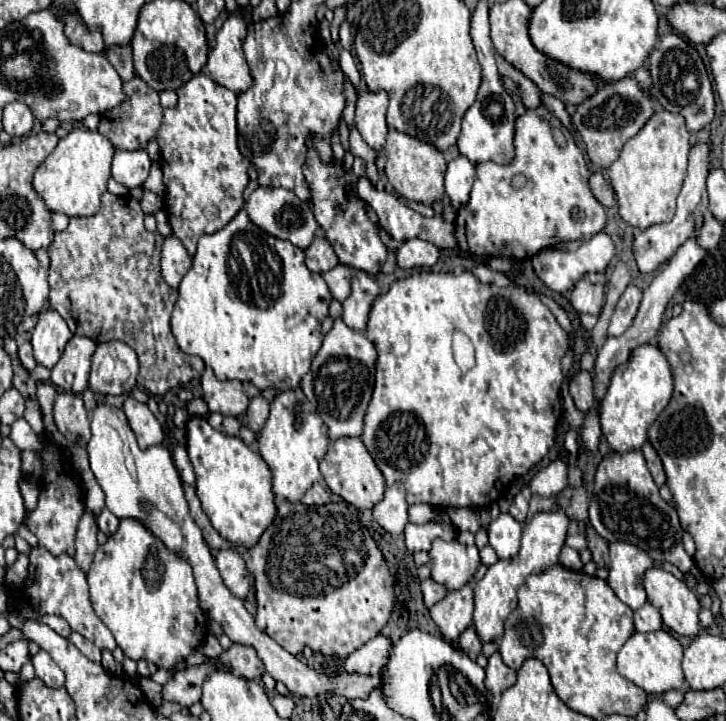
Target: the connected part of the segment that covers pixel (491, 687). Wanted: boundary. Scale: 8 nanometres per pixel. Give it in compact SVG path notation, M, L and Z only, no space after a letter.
M494 653L490 659L488 659L488 667L486 667L486 689L494 695L494 697L500 697L500 693L508 687L512 687L516 681L516 671L510 669L500 653Z

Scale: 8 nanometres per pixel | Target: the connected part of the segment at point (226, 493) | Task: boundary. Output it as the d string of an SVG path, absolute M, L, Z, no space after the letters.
M204 417L188 421L188 455L196 471L196 493L214 529L238 547L254 547L258 537L276 517L272 473L260 453L252 451L240 437L228 437L210 427Z

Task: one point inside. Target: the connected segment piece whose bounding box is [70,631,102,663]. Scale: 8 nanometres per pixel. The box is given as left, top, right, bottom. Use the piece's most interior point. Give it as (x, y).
(87, 647)

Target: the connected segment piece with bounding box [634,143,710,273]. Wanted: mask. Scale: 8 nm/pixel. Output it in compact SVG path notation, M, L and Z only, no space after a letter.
M696 143L690 149L690 163L688 163L688 177L684 181L684 187L678 195L678 209L672 221L652 225L646 231L638 233L634 239L634 257L640 267L640 271L650 273L658 269L660 263L668 261L676 249L690 237L694 237L694 229L700 229L698 221L704 221L704 215L708 211L708 193L706 193L706 177L710 173L710 145Z

